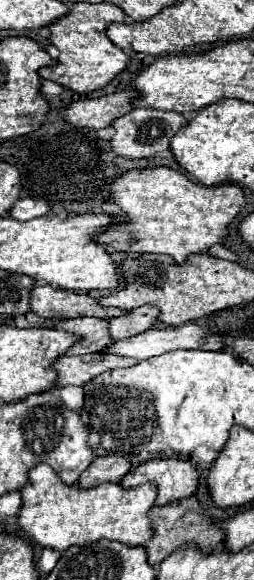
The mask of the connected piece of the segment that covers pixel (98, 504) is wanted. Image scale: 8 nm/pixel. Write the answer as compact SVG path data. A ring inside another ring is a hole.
M45 463L29 471L29 481L21 487L23 505L17 513L17 525L41 547L65 551L71 545L85 545L99 539L119 541L123 545L143 545L153 535L147 511L153 507L155 485L145 483L123 489L115 483L101 483L91 489L65 485Z

